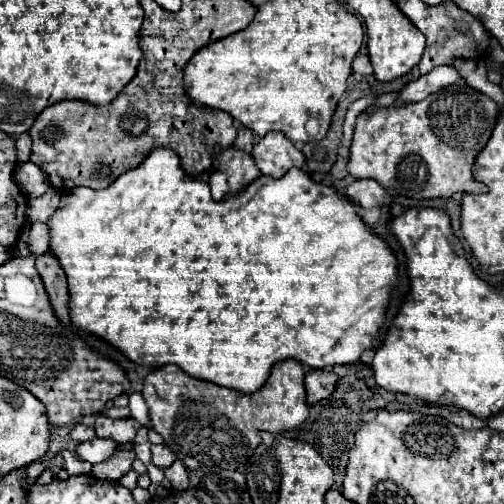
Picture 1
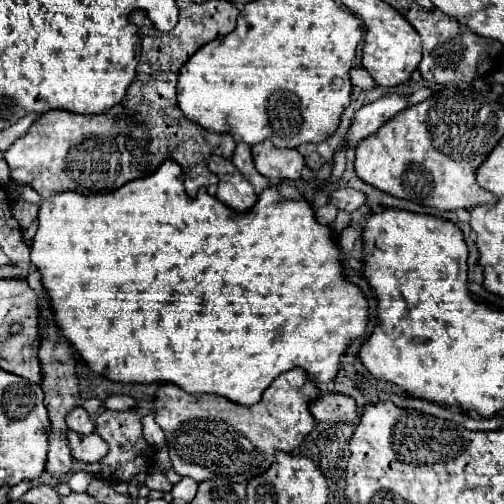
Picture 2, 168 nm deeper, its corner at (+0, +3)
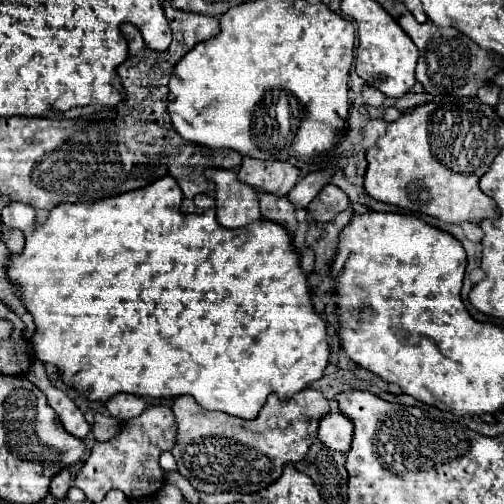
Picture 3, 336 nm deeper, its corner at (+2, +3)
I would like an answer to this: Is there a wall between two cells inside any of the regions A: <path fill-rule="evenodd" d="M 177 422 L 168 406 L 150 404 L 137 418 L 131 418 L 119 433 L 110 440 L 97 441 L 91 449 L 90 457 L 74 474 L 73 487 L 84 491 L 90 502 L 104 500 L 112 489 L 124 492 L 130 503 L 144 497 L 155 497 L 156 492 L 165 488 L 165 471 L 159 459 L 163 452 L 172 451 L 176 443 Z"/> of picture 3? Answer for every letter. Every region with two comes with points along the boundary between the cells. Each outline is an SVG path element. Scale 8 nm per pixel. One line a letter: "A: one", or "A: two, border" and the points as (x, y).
A: one

